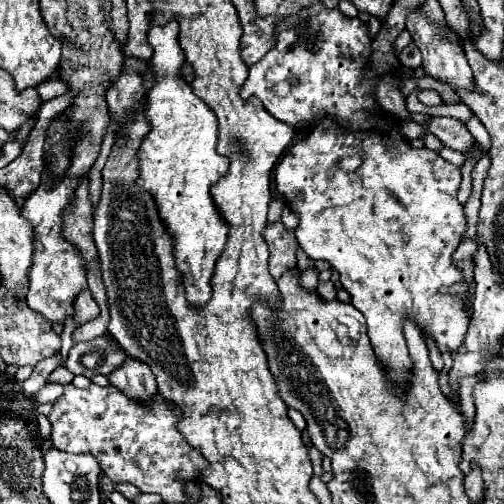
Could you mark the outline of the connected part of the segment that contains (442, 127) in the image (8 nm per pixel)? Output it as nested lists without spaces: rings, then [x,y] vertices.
[[[429,118],[421,124],[427,132],[435,134],[445,146],[457,150],[457,152],[465,152],[471,146],[471,132],[465,128],[465,124],[461,124],[457,118]]]

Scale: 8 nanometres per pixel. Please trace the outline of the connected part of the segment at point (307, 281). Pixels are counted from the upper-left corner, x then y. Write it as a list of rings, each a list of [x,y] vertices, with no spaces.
[[[301,270],[299,272],[299,284],[301,288],[307,288],[307,290],[317,290],[317,272],[315,270]]]

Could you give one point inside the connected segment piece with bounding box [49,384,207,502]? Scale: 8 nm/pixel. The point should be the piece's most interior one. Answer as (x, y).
(133, 444)

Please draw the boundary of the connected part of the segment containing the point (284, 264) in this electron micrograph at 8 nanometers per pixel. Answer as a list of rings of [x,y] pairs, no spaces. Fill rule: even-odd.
[[[281,220],[277,222],[267,222],[263,230],[263,238],[269,248],[269,272],[275,278],[275,282],[297,268],[297,240],[295,232],[287,230]]]

